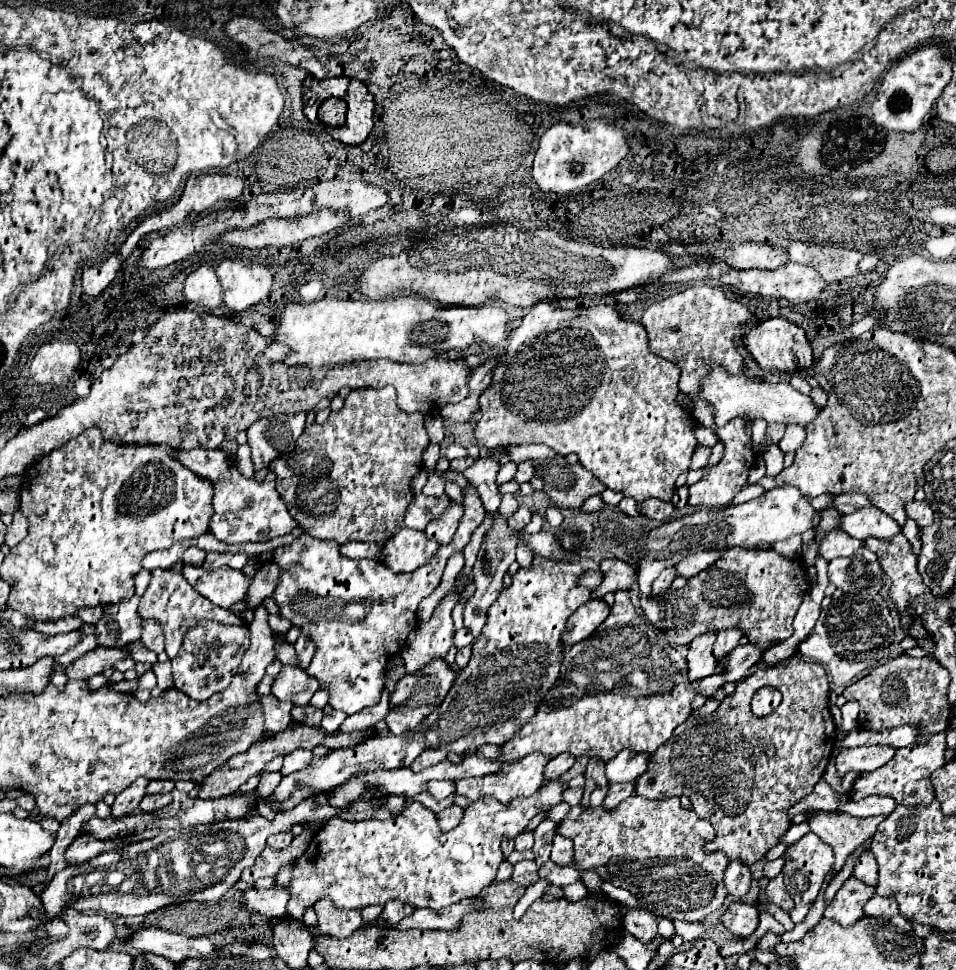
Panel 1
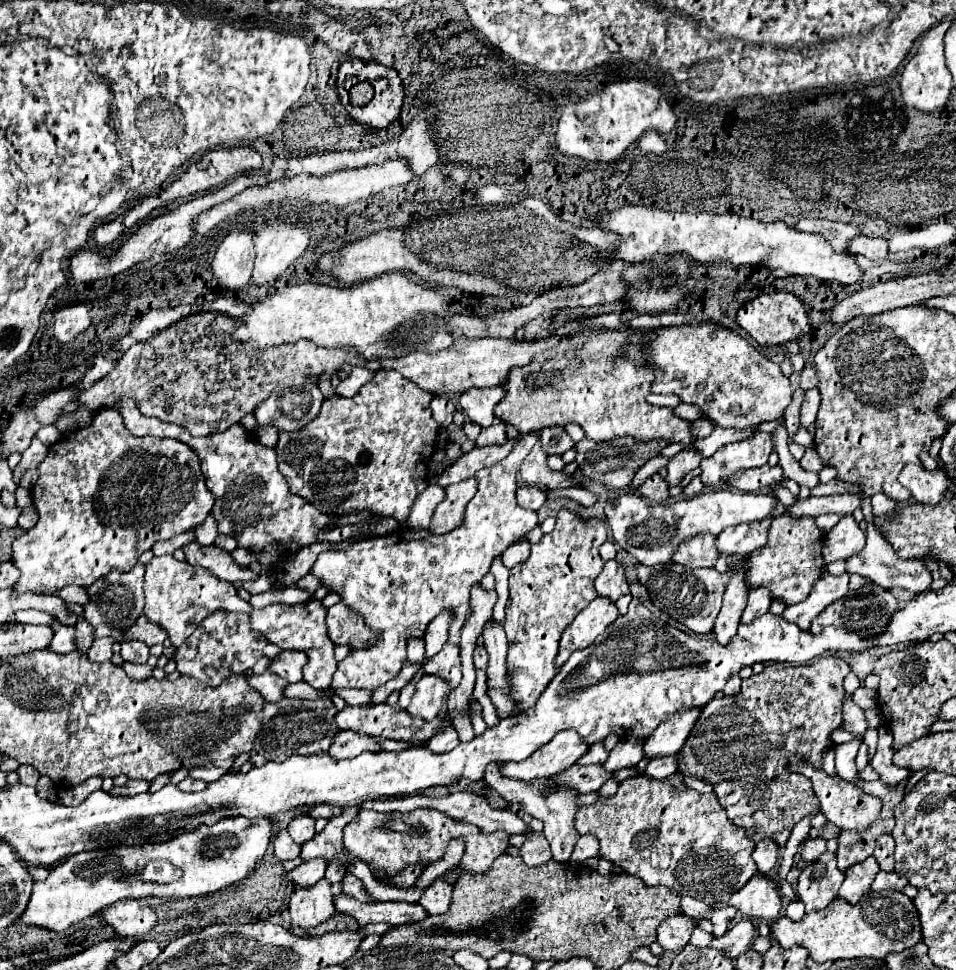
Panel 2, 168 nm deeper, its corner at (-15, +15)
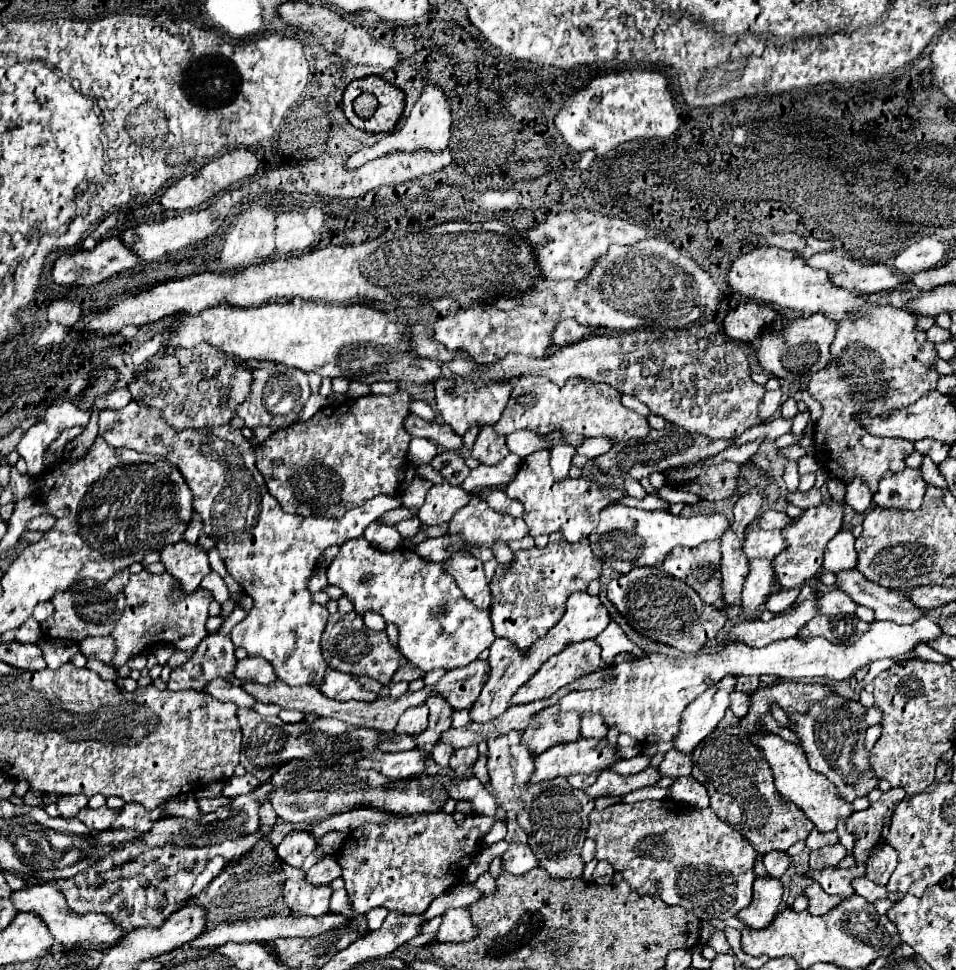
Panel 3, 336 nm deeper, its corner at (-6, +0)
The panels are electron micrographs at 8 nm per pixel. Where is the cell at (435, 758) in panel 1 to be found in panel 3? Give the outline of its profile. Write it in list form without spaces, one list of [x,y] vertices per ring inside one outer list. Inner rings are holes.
[[[436,744],[434,750],[432,750],[432,758],[434,758],[436,764],[440,764],[442,768],[446,768],[448,762],[450,762],[452,752],[454,752],[454,748],[450,748],[448,744]]]

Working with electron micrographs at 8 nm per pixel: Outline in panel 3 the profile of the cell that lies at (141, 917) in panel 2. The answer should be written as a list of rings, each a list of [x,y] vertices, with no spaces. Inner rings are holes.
[[[54,880],[26,884],[22,890],[12,892],[12,900],[14,900],[14,908],[18,908],[18,912],[26,912],[26,910],[38,912],[38,916],[42,916],[44,924],[50,928],[52,936],[70,950],[84,946],[84,944],[90,944],[96,948],[100,948],[100,946],[112,948],[124,936],[122,926],[116,920],[112,920],[108,914],[96,914],[96,912],[78,914],[78,912],[70,910],[70,906],[66,904],[66,898],[62,896],[62,892],[58,890],[58,884]]]

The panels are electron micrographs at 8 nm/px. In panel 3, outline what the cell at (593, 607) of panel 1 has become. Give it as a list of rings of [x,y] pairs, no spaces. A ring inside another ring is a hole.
[[[582,640],[582,642],[572,642],[568,644],[562,652],[550,656],[540,670],[514,694],[512,704],[526,704],[526,702],[534,702],[534,700],[542,700],[542,698],[550,698],[556,690],[560,690],[562,686],[568,686],[570,682],[594,672],[596,668],[602,668],[604,660],[600,656],[600,644],[596,640]]]

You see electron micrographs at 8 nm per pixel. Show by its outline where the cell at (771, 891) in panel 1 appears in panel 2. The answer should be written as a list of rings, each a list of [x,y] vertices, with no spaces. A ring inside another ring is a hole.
[[[817,837],[817,839],[807,839],[805,843],[803,843],[803,847],[801,847],[801,857],[805,859],[805,861],[813,861],[813,859],[817,859],[819,855],[823,855],[827,851],[827,841],[825,839],[821,839],[821,837]]]

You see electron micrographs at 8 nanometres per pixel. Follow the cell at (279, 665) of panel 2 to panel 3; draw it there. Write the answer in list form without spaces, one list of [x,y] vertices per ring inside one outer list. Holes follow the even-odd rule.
[[[244,658],[238,662],[238,668],[234,672],[236,672],[236,678],[240,678],[242,682],[272,684],[278,680],[274,666],[262,658]]]

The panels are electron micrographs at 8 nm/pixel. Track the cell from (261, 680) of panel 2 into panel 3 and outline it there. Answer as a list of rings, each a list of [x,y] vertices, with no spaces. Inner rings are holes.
[[[212,680],[204,692],[212,694],[214,698],[222,700],[222,702],[234,702],[238,708],[252,708],[258,700],[254,696],[250,696],[248,692],[244,692],[242,686],[236,684],[228,684],[226,680]]]

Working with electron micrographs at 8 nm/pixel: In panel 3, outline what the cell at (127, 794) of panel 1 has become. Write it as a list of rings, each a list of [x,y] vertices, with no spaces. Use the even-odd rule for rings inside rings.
[[[100,806],[100,808],[82,808],[78,812],[78,818],[88,826],[88,828],[94,828],[94,830],[102,830],[102,828],[110,828],[112,822],[116,820],[116,816],[120,814],[120,810],[112,810],[108,806]]]

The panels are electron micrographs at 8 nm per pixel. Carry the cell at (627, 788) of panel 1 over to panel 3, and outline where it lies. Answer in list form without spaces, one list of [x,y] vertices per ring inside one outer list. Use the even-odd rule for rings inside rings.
[[[676,750],[666,752],[664,760],[658,766],[658,772],[662,778],[678,778],[678,776],[690,776],[690,756],[682,756]]]

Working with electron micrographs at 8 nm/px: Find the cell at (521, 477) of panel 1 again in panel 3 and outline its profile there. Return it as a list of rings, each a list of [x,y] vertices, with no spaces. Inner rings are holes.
[[[588,438],[576,447],[575,454],[585,455],[592,459],[608,452],[613,445],[614,442],[607,438]]]

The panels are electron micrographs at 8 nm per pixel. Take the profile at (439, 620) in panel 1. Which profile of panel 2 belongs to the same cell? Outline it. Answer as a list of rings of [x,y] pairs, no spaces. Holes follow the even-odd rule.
[[[445,645],[431,661],[423,665],[423,671],[427,675],[437,675],[447,681],[447,693],[453,693],[459,687],[461,681],[461,659],[459,659],[459,647]]]

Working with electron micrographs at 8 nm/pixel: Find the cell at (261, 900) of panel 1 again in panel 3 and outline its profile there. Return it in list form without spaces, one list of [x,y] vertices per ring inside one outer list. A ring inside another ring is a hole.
[[[334,856],[330,858],[324,858],[320,860],[318,864],[314,864],[308,872],[306,872],[306,880],[314,886],[320,886],[320,884],[330,884],[334,878],[340,878],[342,876],[342,870],[336,862]]]

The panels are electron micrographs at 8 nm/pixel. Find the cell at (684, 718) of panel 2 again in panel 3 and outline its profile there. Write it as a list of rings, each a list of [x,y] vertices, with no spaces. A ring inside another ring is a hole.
[[[724,678],[714,688],[708,688],[682,712],[682,722],[678,734],[672,738],[674,750],[690,754],[702,738],[706,738],[716,724],[722,720],[726,708],[730,706],[730,692],[734,692],[736,678]]]

